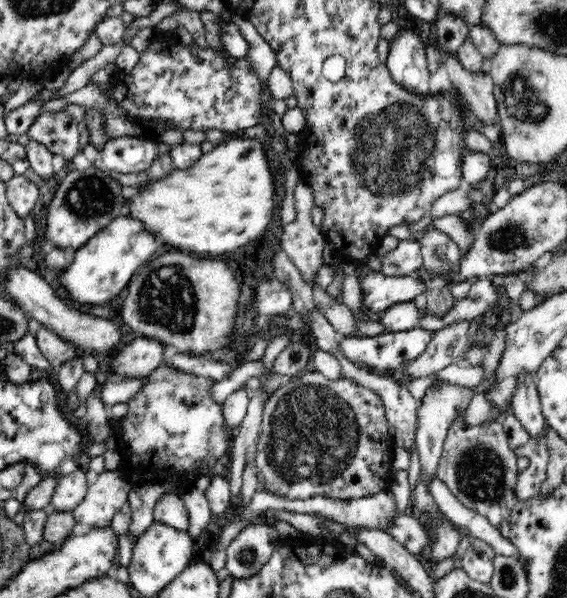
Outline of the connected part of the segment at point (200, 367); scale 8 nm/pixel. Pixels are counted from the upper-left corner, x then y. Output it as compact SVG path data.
M169 345L167 356L163 356L162 364L166 368L174 368L179 374L190 374L191 376L201 376L211 380L221 380L231 374L231 367L227 365L226 358L223 362L211 361L211 359L197 359L183 352L174 354L173 347Z

